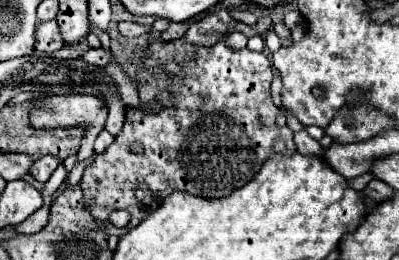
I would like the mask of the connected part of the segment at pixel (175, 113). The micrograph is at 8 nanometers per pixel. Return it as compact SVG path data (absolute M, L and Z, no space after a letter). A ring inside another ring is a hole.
M181 38L167 44L153 42L143 64L145 70L137 72L137 80L141 82L139 100L145 104L157 98L163 110L159 114L145 114L137 108L129 108L121 134L103 154L95 156L93 164L85 170L81 180L81 188L85 190L85 200L91 208L91 214L97 220L105 222L107 234L123 236L175 190L203 198L223 198L235 188L247 184L259 172L261 164L273 154L279 152L291 156L295 152L293 132L289 128L277 126L275 122L277 106L271 100L273 68L265 54L251 52L247 48L231 50L223 40L211 48L191 46ZM133 140L143 144L143 154L129 152L129 142ZM113 210L127 210L131 214L131 220L125 228L117 228L109 222L109 214Z

